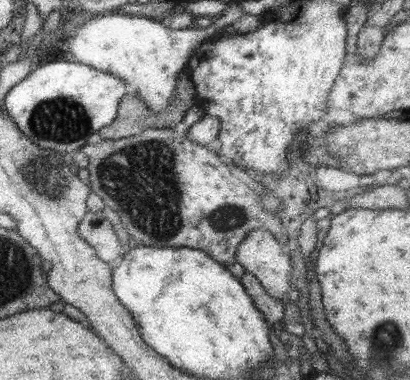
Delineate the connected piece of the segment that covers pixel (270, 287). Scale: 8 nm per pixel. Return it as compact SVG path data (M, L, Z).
M265 229L250 231L237 246L236 262L257 278L266 294L277 301L286 294L291 265L284 247Z

